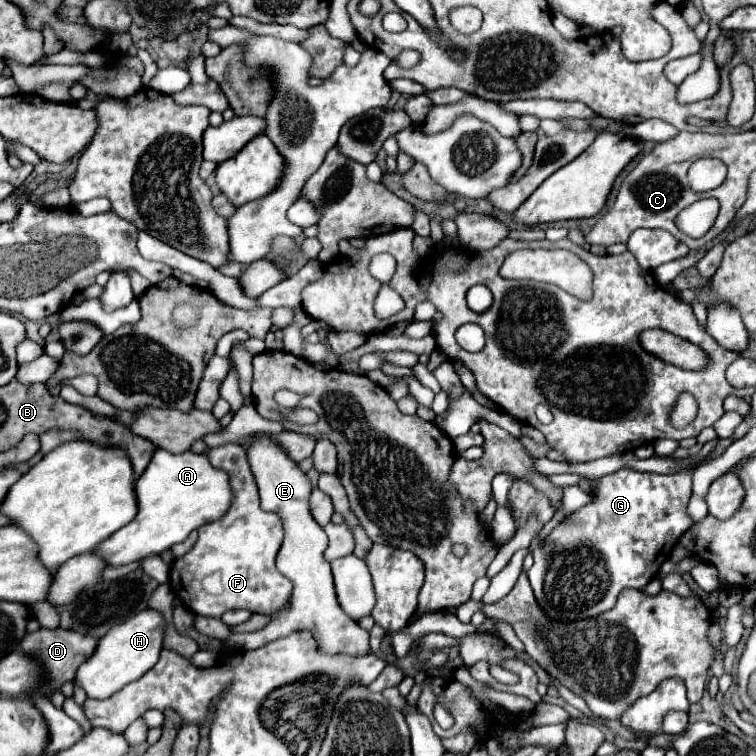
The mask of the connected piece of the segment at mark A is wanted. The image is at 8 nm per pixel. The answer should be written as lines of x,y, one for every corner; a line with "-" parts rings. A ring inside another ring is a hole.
162,449
154,451
144,475
136,479
134,495
138,499
138,515
94,549
108,567
122,567
170,549
184,541
190,531
222,517
232,501
228,475
214,469
206,455
192,451
174,455

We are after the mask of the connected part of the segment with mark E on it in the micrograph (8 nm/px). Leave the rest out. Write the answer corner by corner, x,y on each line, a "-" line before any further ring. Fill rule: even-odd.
266,435
254,437
248,445
248,463
256,477
256,485
260,489
260,503
264,511
274,511
280,515
284,523
284,543
276,555
278,571
294,583
294,591
290,597
290,607
264,629
252,633
232,633
226,639
228,647
240,645
244,649
256,649
266,645
270,639
278,639
288,635
290,631
310,629
318,635
318,643
326,653
346,653
346,655
366,655
368,653
368,631
364,631
358,623
354,623
346,613
340,611
334,583
330,573
330,563
324,561
322,553
328,547
328,537
322,527
312,519
308,497
310,497
310,481
300,471
298,463
294,463
278,443
268,439

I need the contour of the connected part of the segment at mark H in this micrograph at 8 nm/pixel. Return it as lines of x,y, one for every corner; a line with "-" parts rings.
144,609
138,615
126,619
118,627
112,627
100,641
94,653
78,667
74,683
80,685
90,699
108,699
124,685
142,677
148,669
152,669
162,651
164,637
164,619
158,611

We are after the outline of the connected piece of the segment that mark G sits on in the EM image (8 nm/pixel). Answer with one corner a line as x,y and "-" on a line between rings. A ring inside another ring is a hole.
618,469
610,475
604,475
598,479
598,487
596,491
592,493
592,503
580,507
578,511
574,511
570,515
570,519
562,521
560,525
556,525
552,529
552,533
540,543
540,547
534,547
532,555
534,555
534,565
528,569
528,579
530,579
530,585
534,589
534,595
538,599
538,603
542,605
542,609
552,617
552,619
562,619
562,621
574,621
574,619
584,619
584,617
594,617
594,615
600,615
608,609
614,607
616,603
616,597
622,589
642,589
652,577
658,575
658,569
660,565
672,555
672,549
676,545
676,539
686,533
690,527
692,527
692,517
686,513
686,507
688,507
688,501
690,501
690,495
692,495
692,479
690,479
690,469
684,469
680,473
674,473
674,475
656,475
656,473
640,473
640,471
632,471
632,469

